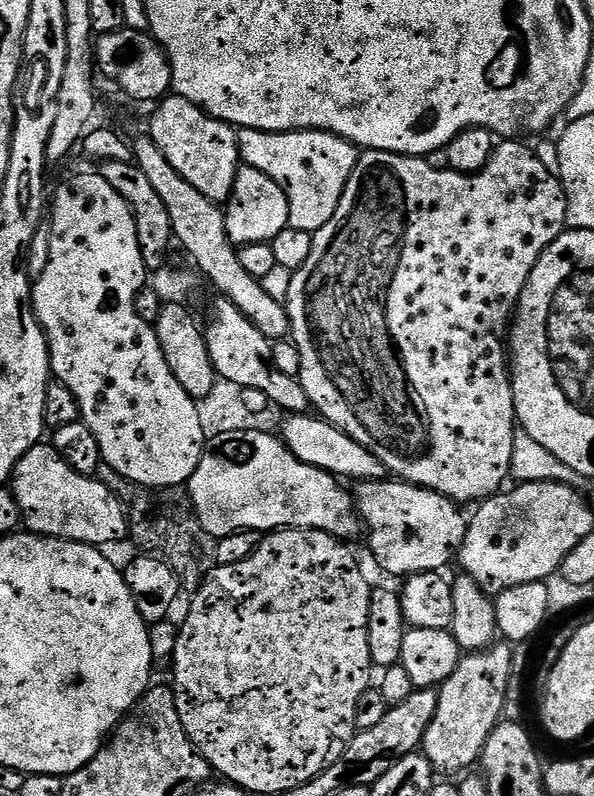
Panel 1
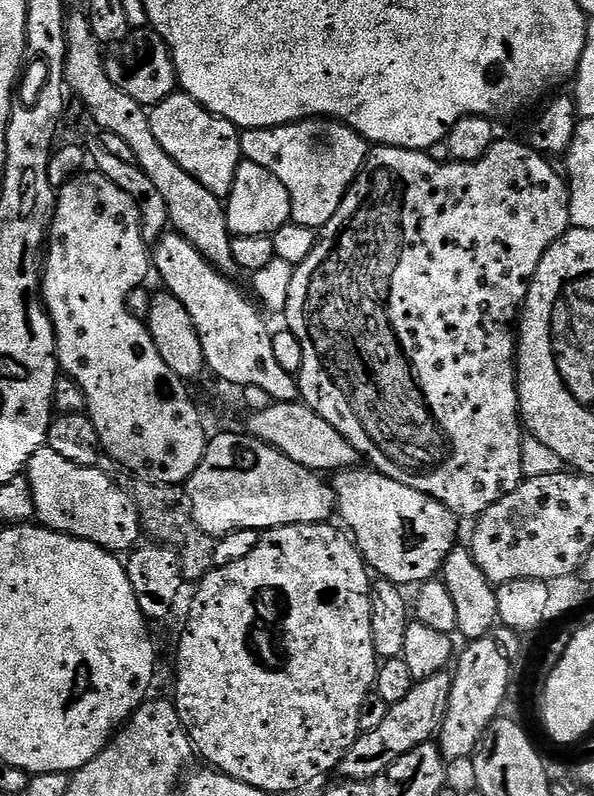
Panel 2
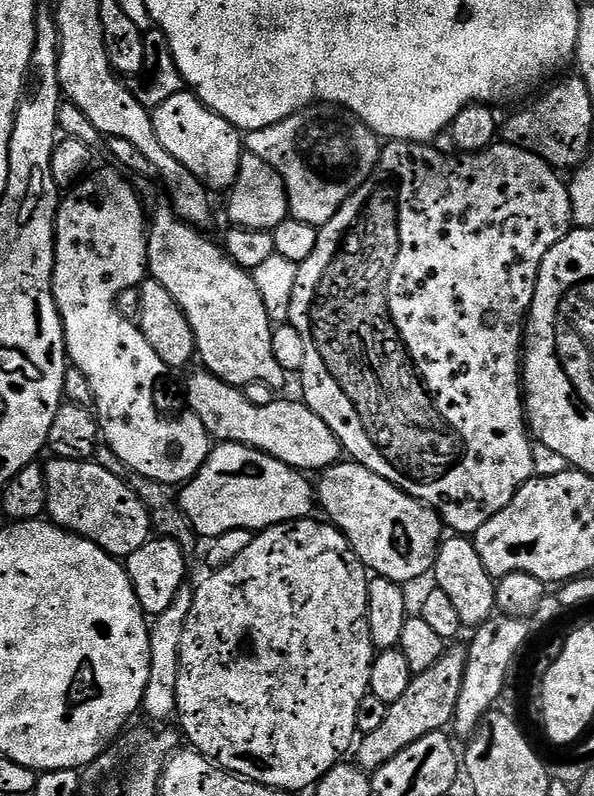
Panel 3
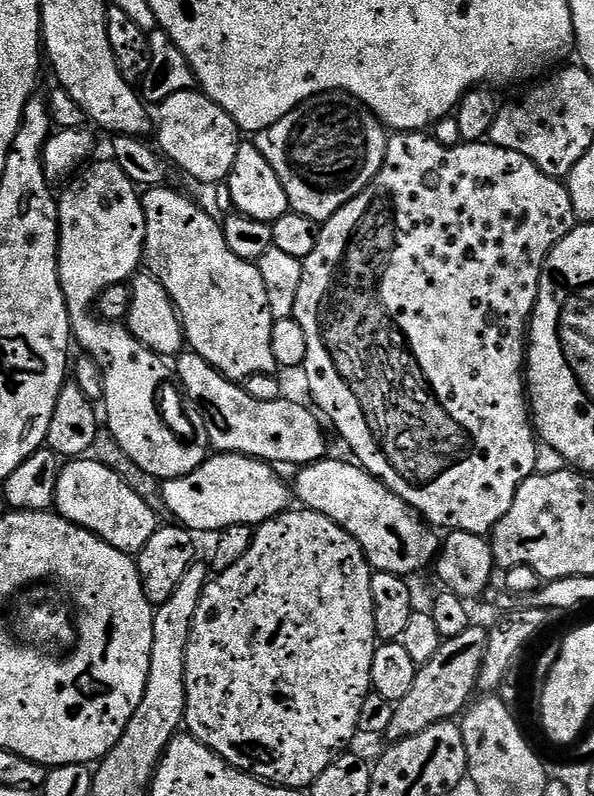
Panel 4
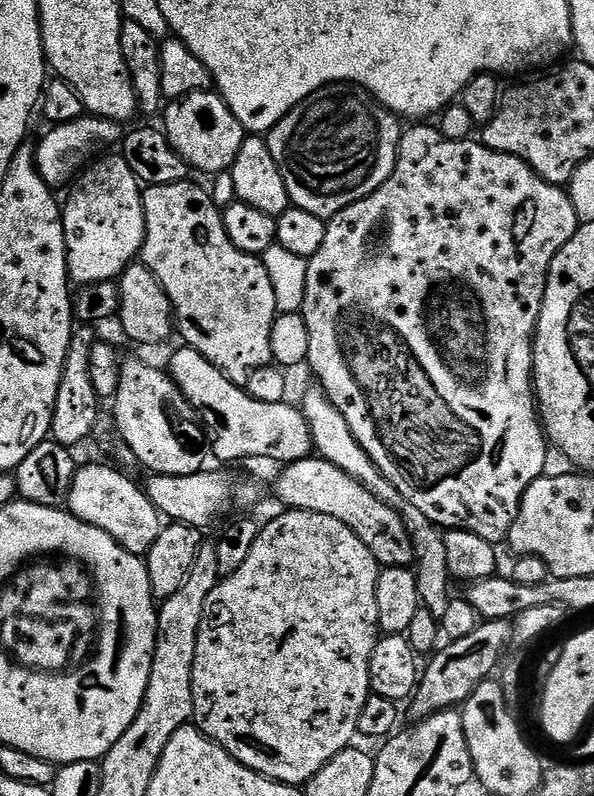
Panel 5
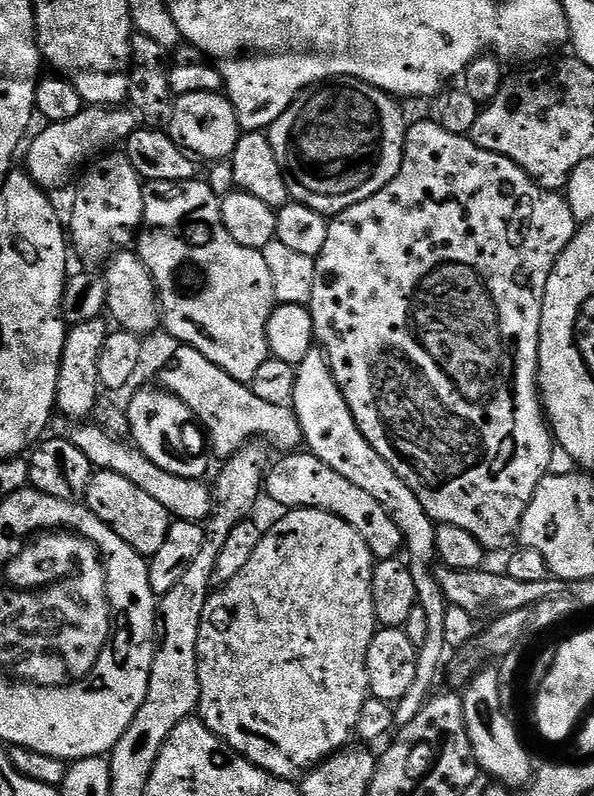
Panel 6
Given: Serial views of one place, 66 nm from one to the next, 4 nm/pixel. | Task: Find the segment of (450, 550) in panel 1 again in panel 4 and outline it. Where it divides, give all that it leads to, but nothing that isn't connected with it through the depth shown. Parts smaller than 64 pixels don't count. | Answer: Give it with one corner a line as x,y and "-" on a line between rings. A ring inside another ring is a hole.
332,459
315,460
314,463
305,464
297,471
300,473
296,476
296,484
294,480
295,499
301,500
304,503
301,505
305,509
322,514
338,526
345,528
354,538
354,542
358,542
365,558
375,571
389,572
395,576
408,578
411,577
411,572
416,572
419,568
426,567
427,564
429,567
438,552
438,536
437,540
435,536
437,533
417,515
405,500
398,498
398,494
390,491
377,476
371,476
366,469
361,468
355,462
347,464
344,460

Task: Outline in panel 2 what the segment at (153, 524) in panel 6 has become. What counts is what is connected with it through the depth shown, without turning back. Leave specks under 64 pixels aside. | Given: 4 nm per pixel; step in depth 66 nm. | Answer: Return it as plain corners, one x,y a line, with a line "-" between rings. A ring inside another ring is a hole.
42,447
30,458
26,475
30,482
30,490
36,507
35,519
41,525
55,532
65,532
86,542
94,542
98,547
113,554
127,554
137,547
142,540
140,515
131,495
119,488
117,481
103,467
87,468
78,466
74,462
66,462
62,454
54,454
54,450

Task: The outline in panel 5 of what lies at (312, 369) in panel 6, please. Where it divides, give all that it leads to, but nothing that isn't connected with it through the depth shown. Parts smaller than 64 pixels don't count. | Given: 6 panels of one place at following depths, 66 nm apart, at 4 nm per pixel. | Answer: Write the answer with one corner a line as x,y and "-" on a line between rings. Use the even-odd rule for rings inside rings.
312,386
312,389
304,396
302,411
310,426
313,449
323,459
338,466
338,470
346,470
346,474
350,474
350,478
362,482
372,494
382,502
386,502
395,512
400,513
402,522
412,539
414,571
421,605
438,618
442,614
446,614
446,606
454,599
454,596
453,593
448,593
450,577
446,566
446,542
441,529
434,522
430,522
430,518
426,518
426,514
422,514
422,510
418,510
406,498
402,498
402,494
398,494
396,487
380,473
378,466
374,466
374,462
366,454
366,450
362,450
362,446
358,446
354,434
350,434
350,426
346,426
346,418
342,418
342,414
338,414
338,410
330,402
330,398
323,388

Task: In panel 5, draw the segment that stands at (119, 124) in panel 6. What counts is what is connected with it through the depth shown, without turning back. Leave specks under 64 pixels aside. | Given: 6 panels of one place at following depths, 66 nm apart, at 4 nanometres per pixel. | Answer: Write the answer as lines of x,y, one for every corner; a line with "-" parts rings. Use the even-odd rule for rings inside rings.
85,114
76,120
65,124
57,124
47,129
49,132
40,140
40,145
35,145
36,169
48,187
60,190
60,187
71,185
89,164
93,163
101,154
121,143
122,128
114,120
107,120
101,116

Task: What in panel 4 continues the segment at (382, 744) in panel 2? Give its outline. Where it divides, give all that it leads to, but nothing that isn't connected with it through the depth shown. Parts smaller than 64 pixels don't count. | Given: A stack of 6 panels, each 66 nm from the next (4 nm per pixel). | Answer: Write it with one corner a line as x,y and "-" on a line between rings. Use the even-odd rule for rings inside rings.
470,626
462,634
458,634
458,638
443,641
438,654
434,654
434,658
430,658
430,662
417,667
414,690
410,690
410,694
406,694
406,698
395,701
394,722
390,722
386,733
387,739
390,738
389,741
405,740
414,734
422,734
422,730
426,730
443,720
455,721
469,707
474,696
472,692
477,691
476,683
478,682
478,674
482,670
482,658
486,658
488,634
489,629
487,627
476,628
476,626

